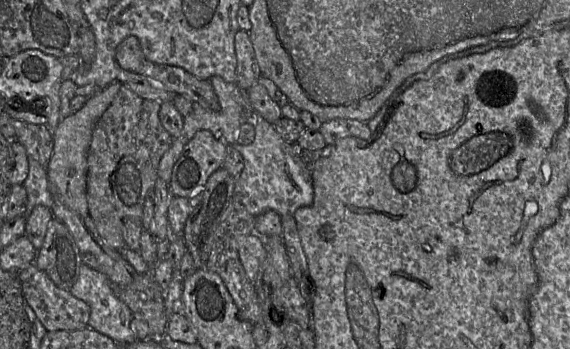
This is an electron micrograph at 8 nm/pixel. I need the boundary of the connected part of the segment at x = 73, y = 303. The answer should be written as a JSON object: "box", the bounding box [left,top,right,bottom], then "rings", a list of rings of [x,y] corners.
{"box":[19,263,90,331],"rings":[[[35,263],[19,271],[24,300],[35,312],[37,318],[47,331],[73,331],[87,328],[90,317],[89,305],[75,298],[70,291],[59,288]]]}

